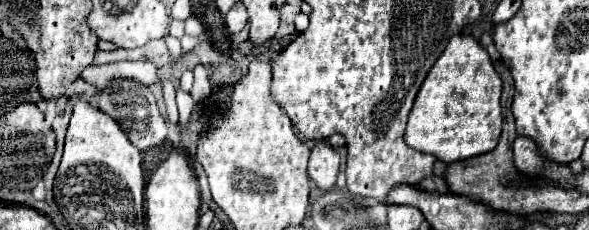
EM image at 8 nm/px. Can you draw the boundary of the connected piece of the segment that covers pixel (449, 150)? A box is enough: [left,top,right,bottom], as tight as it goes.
[406,34,502,164]

